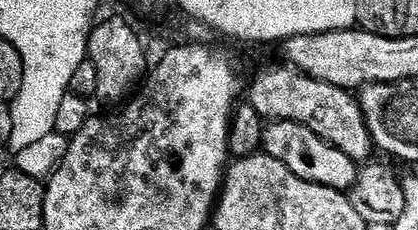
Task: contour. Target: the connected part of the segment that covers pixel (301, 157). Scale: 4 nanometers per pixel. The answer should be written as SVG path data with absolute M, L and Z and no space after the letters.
M271 120L264 127L262 151L266 155L277 158L277 162L284 164L297 178L320 184L326 188L336 188L341 193L355 187L355 180L359 176L356 161L349 159L341 150L337 150L329 142L325 142L309 126L303 126L297 121Z

